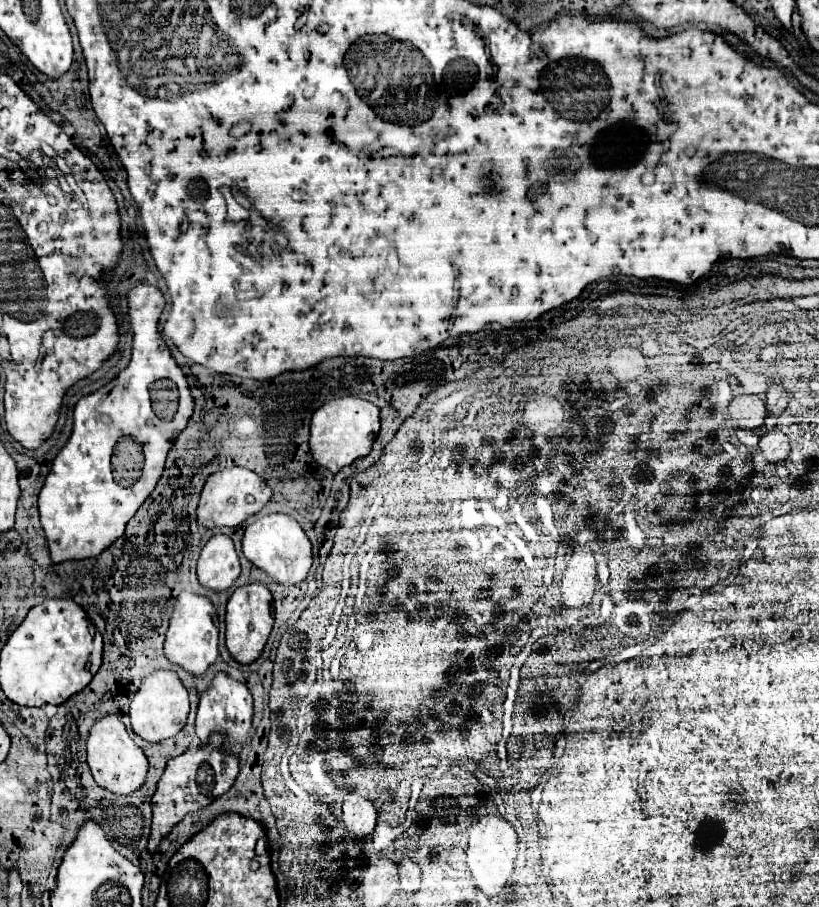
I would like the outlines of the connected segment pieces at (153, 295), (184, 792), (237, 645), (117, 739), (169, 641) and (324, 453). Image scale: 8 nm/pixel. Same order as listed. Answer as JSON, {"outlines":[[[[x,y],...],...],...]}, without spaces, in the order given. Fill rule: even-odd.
{"outlines":[[[[139,281],[133,289],[129,289],[127,301],[129,323],[133,331],[131,361],[115,379],[111,379],[111,383],[79,399],[73,411],[71,437],[53,459],[51,473],[47,475],[39,493],[41,527],[47,535],[53,563],[61,563],[63,559],[97,557],[117,537],[123,535],[127,521],[155,489],[163,473],[167,451],[175,443],[177,435],[185,429],[193,413],[193,397],[189,393],[187,379],[157,331],[157,321],[165,305],[159,287]],[[161,377],[173,379],[179,389],[179,409],[171,421],[161,421],[151,409],[149,385]],[[121,435],[133,435],[145,453],[143,475],[131,487],[121,487],[113,481],[109,463],[113,447]]],[[[215,733],[209,737],[205,745],[189,745],[185,753],[171,757],[167,761],[167,767],[157,783],[157,791],[151,799],[153,807],[153,825],[151,825],[151,837],[149,837],[149,851],[155,851],[161,837],[165,837],[173,825],[177,825],[187,811],[195,811],[199,807],[209,805],[215,797],[223,795],[229,785],[233,785],[237,773],[239,773],[239,757],[233,757],[231,753],[225,753],[225,737],[221,733]]],[[[261,581],[241,585],[229,597],[227,617],[225,617],[225,623],[227,623],[225,643],[227,643],[229,653],[239,663],[253,663],[261,655],[261,651],[263,651],[263,647],[267,643],[267,637],[271,633],[271,627],[273,627],[273,615],[275,613],[273,613],[271,607],[273,607],[273,593]]],[[[107,713],[91,725],[89,737],[87,737],[87,763],[97,785],[119,795],[137,791],[145,783],[145,775],[149,767],[143,749],[135,745],[135,741],[129,737],[117,713]]],[[[191,589],[181,591],[181,595],[175,599],[173,615],[169,621],[167,637],[165,637],[165,655],[169,661],[181,665],[185,671],[193,675],[203,675],[211,663],[219,657],[217,641],[219,641],[219,619],[217,609],[209,601],[209,597],[197,595]]],[[[345,395],[327,401],[313,413],[309,447],[313,459],[319,465],[327,467],[331,473],[337,473],[341,467],[351,465],[359,457],[365,457],[371,451],[377,433],[379,433],[379,407],[361,397]]]]}

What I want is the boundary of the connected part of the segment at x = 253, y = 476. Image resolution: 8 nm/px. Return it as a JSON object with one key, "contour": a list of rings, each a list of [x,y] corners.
{"contour":[[[227,467],[217,473],[213,473],[203,491],[201,491],[201,501],[197,509],[197,521],[199,525],[205,527],[215,527],[215,525],[227,525],[227,527],[237,527],[241,525],[249,515],[261,511],[265,503],[271,499],[273,489],[265,479],[261,479],[257,473],[245,467]]]}

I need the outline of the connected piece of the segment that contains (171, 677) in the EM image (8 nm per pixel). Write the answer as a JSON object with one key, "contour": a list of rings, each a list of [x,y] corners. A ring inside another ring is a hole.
{"contour":[[[167,669],[153,671],[141,681],[139,691],[131,699],[131,711],[129,711],[131,729],[149,743],[157,743],[177,735],[185,725],[187,715],[189,715],[189,693],[175,671]]]}

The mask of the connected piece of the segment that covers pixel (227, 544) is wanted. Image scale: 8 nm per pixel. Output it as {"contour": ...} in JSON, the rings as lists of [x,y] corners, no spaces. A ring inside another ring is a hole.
{"contour":[[[225,533],[213,535],[201,549],[197,561],[197,577],[201,585],[213,591],[223,591],[233,585],[239,573],[241,573],[241,565],[233,539]]]}

